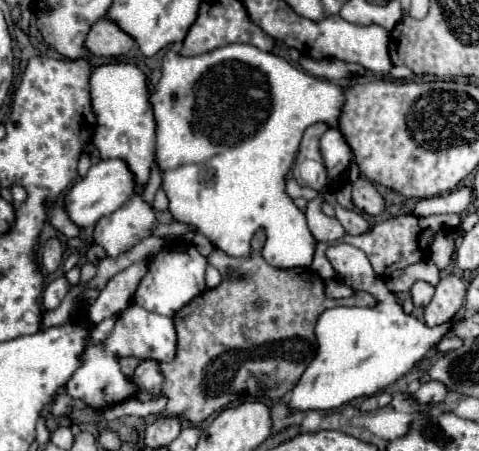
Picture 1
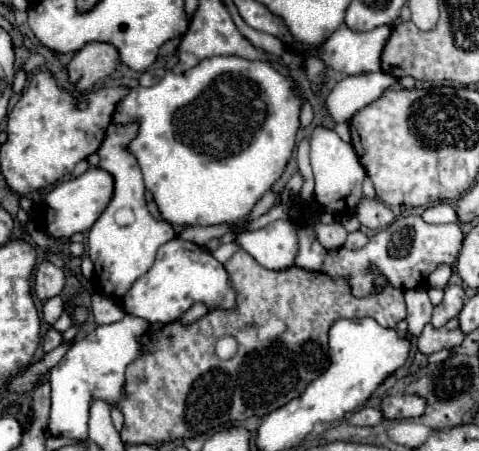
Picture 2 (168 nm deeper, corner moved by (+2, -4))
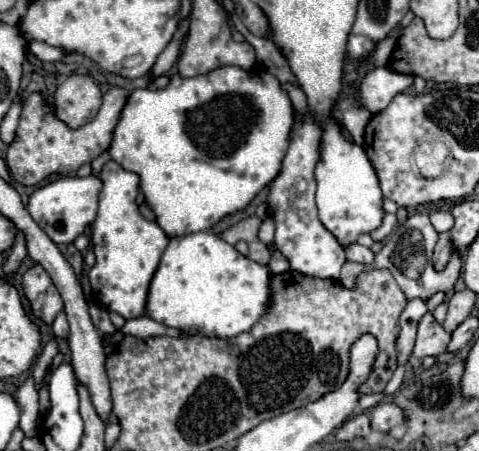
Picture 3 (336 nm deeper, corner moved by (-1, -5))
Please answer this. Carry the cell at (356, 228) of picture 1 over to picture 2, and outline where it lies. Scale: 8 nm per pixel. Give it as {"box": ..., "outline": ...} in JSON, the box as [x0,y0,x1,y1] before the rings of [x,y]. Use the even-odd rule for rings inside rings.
{"box":[344,231,368,249],"outline":[[[354,231],[354,233],[348,233],[348,239],[346,239],[344,247],[348,247],[348,249],[360,249],[360,247],[366,245],[366,241],[368,241],[368,237],[362,231]]]}

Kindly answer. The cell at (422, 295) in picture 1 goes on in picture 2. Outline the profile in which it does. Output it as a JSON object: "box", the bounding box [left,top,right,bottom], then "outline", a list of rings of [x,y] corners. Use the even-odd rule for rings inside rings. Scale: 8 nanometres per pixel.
{"box":[404,287,432,335],"outline":[[[424,287],[408,289],[404,295],[406,295],[406,307],[408,307],[408,317],[406,317],[408,331],[412,335],[420,335],[420,331],[432,317],[432,303]]]}

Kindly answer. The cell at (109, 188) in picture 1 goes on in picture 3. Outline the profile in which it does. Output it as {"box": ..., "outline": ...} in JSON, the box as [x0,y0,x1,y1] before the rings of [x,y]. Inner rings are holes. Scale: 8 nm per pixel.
{"box":[27,176,99,244],"outline":[[[63,176],[59,180],[53,180],[41,188],[37,188],[27,204],[27,210],[31,218],[39,224],[39,228],[55,242],[55,244],[71,244],[79,234],[83,234],[85,226],[89,226],[95,220],[97,202],[99,202],[99,184],[97,176]],[[67,220],[67,228],[65,228]]]}

